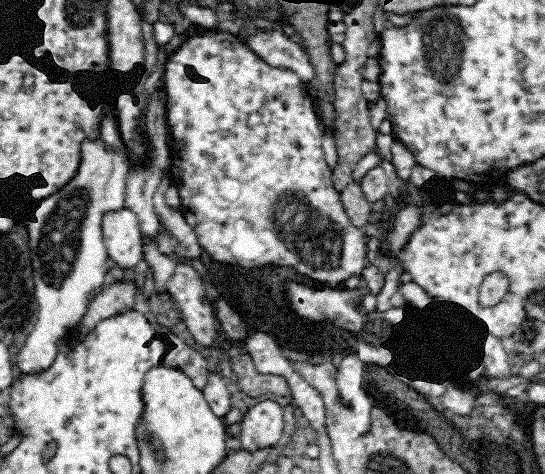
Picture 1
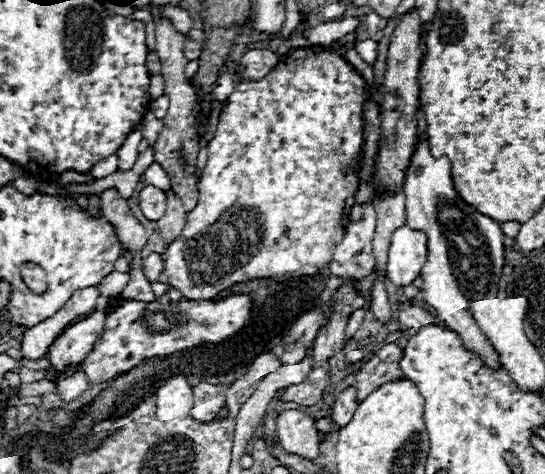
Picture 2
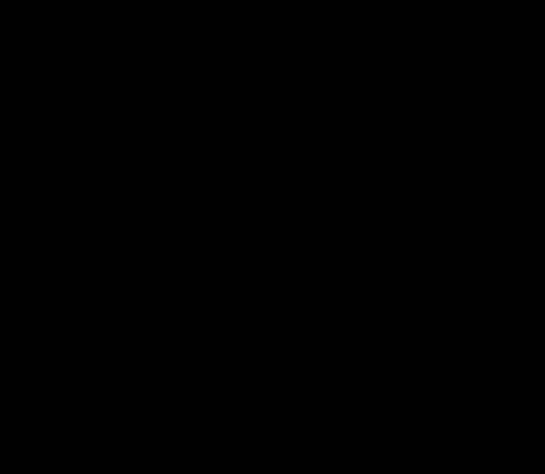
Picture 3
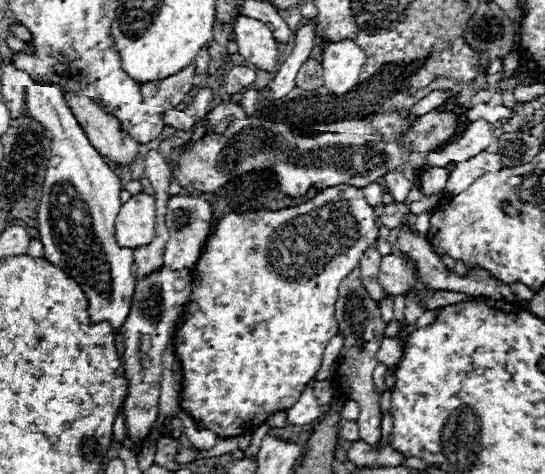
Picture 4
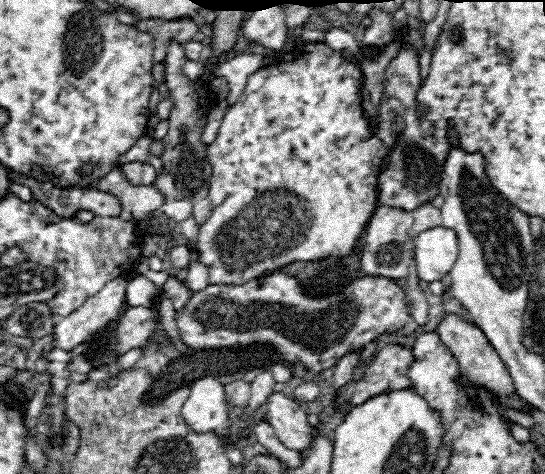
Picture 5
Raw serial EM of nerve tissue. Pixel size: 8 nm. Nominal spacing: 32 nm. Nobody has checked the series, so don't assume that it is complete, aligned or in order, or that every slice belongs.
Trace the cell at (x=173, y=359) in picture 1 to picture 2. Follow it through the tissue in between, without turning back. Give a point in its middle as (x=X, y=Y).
(x=384, y=367)

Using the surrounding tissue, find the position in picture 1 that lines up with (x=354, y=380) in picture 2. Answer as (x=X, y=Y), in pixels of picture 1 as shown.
(x=207, y=370)

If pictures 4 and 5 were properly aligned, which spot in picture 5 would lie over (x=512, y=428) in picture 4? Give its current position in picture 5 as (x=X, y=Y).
(x=32, y=53)

